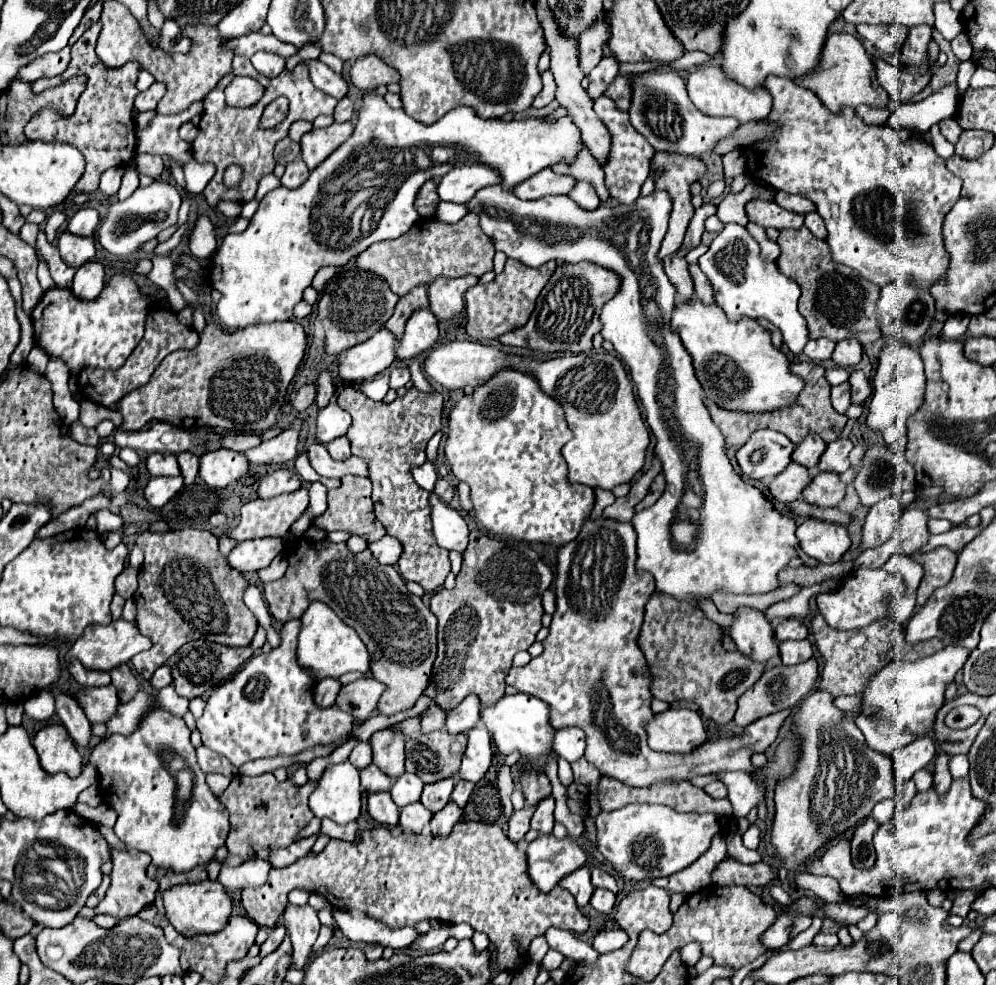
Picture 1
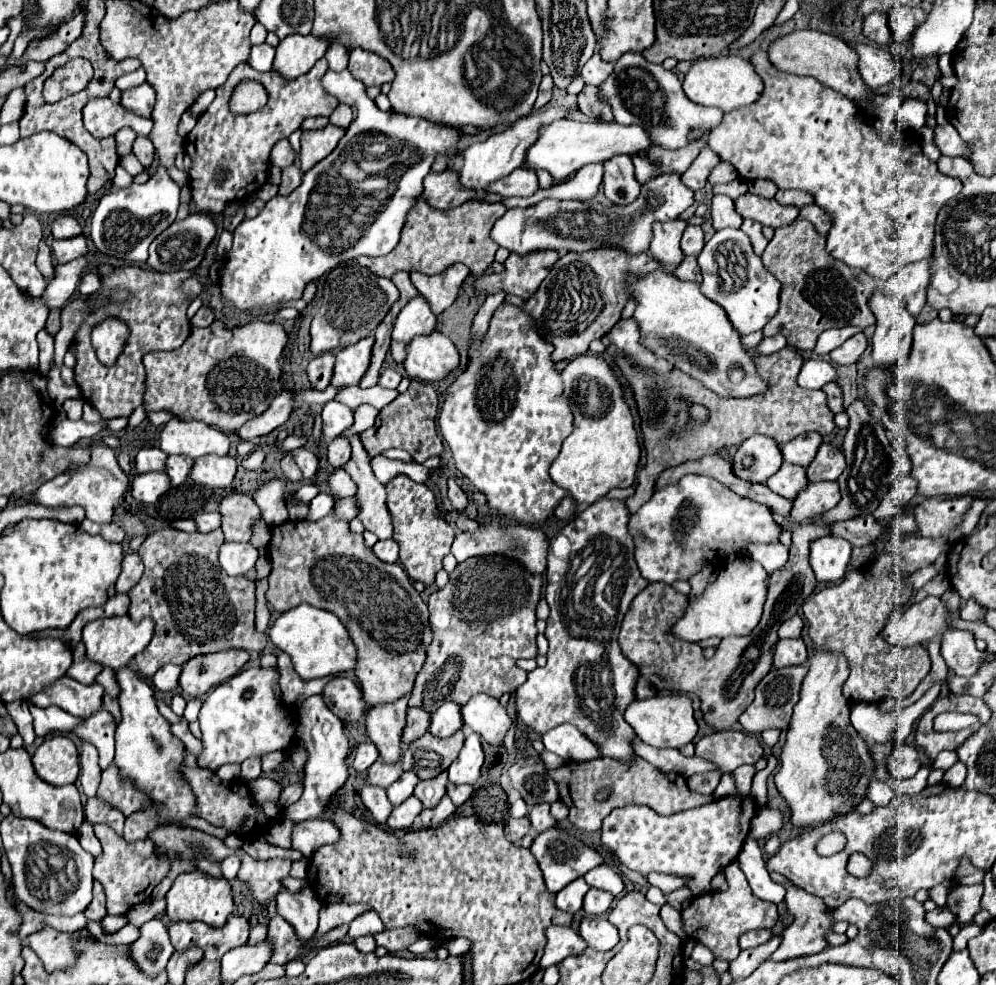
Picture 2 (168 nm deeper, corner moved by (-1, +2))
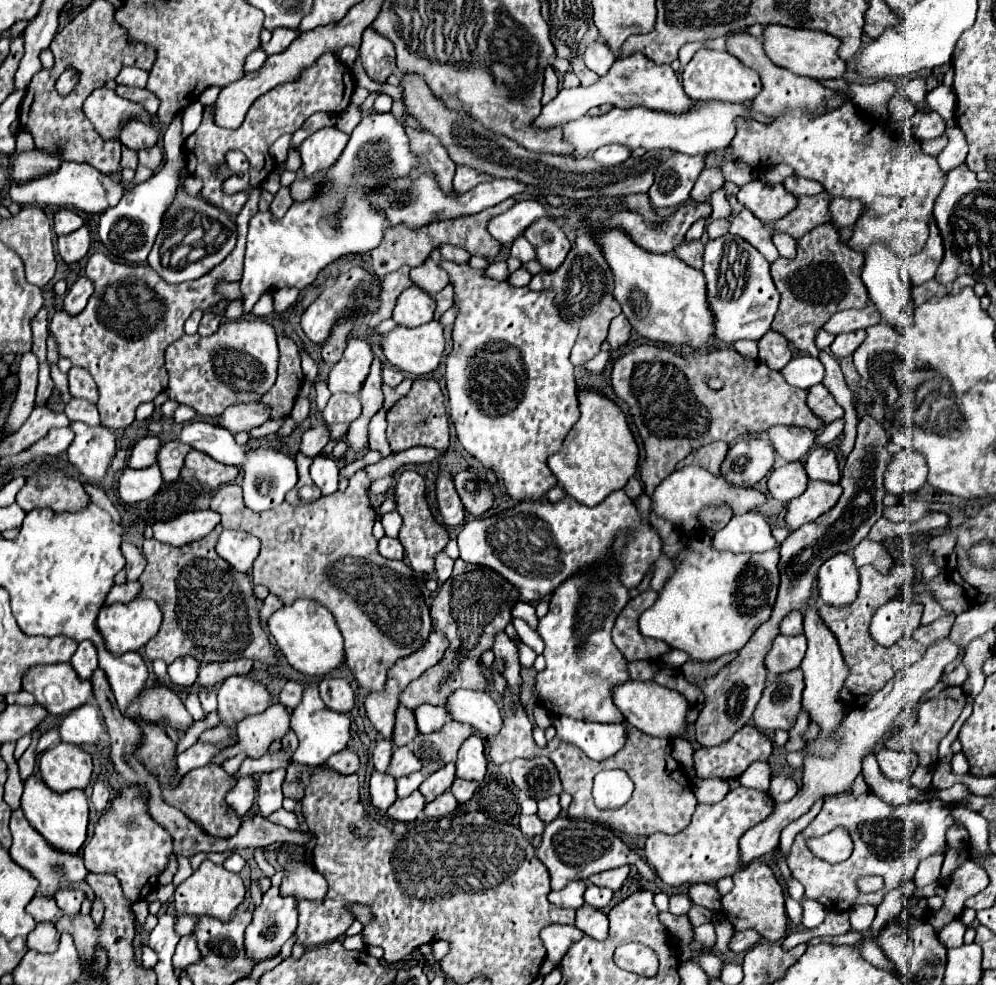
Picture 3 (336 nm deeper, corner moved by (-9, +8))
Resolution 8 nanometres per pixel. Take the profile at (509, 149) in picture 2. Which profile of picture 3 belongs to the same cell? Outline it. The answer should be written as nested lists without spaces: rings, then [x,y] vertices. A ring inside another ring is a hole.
[[[633,54],[629,58],[617,60],[605,76],[601,76],[595,84],[591,86],[577,86],[571,90],[559,90],[557,98],[553,98],[549,104],[543,106],[541,116],[535,120],[537,126],[541,128],[551,128],[551,126],[561,126],[565,122],[577,120],[583,114],[587,114],[589,108],[601,106],[601,104],[611,104],[611,106],[621,106],[621,108],[631,108],[637,104],[643,104],[653,110],[663,110],[663,112],[685,112],[693,100],[685,96],[681,82],[677,80],[677,74],[671,70],[671,66],[657,66],[649,58],[641,54]]]

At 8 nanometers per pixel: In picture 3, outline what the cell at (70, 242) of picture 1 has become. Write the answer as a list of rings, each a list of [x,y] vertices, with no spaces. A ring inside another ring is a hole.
[[[83,226],[67,236],[59,236],[59,242],[57,242],[57,250],[67,264],[79,262],[89,252],[89,246],[91,246],[91,236],[89,236],[87,226]]]

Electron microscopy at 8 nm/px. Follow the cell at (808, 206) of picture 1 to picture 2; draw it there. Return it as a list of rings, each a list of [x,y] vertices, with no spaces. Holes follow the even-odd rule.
[[[779,190],[775,194],[775,200],[779,204],[789,204],[789,206],[797,206],[797,208],[805,208],[805,206],[813,204],[811,194],[801,194],[799,190]]]

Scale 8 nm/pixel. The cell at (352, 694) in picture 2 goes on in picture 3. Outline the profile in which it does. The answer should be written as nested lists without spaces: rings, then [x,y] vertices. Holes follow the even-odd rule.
[[[323,678],[319,684],[321,698],[327,704],[327,708],[335,712],[351,712],[355,704],[353,688],[343,678]]]

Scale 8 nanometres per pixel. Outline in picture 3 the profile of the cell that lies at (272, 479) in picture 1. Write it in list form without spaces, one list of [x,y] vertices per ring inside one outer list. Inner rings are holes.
[[[325,424],[321,426],[313,426],[309,428],[305,434],[303,434],[303,440],[301,440],[301,452],[309,458],[315,458],[323,448],[325,444],[331,440],[331,432]]]

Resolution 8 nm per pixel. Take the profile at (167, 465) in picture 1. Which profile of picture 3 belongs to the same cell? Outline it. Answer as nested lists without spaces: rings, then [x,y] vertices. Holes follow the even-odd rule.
[[[155,436],[141,438],[139,442],[135,442],[135,446],[131,450],[131,456],[127,458],[127,466],[129,468],[147,468],[147,466],[155,464],[159,446],[161,446],[161,442]]]

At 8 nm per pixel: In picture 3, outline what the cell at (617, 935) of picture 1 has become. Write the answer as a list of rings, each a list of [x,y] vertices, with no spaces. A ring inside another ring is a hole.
[[[583,904],[581,908],[577,908],[577,918],[575,918],[575,926],[585,932],[587,936],[595,938],[595,940],[605,940],[607,932],[609,932],[609,920],[607,916],[589,906],[589,904]]]

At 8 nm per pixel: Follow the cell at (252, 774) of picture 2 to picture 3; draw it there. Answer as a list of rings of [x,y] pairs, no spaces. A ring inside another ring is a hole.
[[[271,704],[263,714],[247,716],[237,724],[239,744],[237,748],[226,748],[214,759],[213,764],[221,765],[226,759],[243,752],[251,758],[267,754],[275,738],[283,738],[289,730],[289,712],[281,704]]]

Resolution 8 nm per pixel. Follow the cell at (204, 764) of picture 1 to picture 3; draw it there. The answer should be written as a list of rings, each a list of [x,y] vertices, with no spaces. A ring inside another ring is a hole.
[[[149,686],[143,690],[141,698],[133,702],[127,712],[123,714],[125,718],[141,716],[149,722],[159,722],[159,720],[169,720],[169,724],[177,730],[187,730],[193,720],[189,720],[189,712],[185,712],[183,702],[177,698],[177,694],[165,686]]]

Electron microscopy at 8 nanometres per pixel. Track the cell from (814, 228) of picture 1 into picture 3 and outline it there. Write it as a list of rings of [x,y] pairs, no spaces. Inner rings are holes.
[[[833,198],[831,210],[833,210],[833,226],[845,228],[853,226],[859,220],[859,216],[863,214],[863,202],[853,198]]]

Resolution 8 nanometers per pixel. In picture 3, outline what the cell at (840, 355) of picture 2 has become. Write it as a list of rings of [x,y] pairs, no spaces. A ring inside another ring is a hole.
[[[855,330],[855,332],[847,332],[847,334],[839,334],[835,336],[833,344],[831,344],[831,352],[837,358],[843,356],[851,356],[855,352],[855,348],[861,346],[861,342],[865,340],[865,330]]]

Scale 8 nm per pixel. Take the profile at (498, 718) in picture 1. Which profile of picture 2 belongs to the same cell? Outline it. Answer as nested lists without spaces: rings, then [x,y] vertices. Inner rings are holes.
[[[477,694],[477,698],[471,698],[461,714],[465,726],[479,732],[481,738],[493,746],[501,746],[507,730],[513,726],[507,708],[489,694]]]

